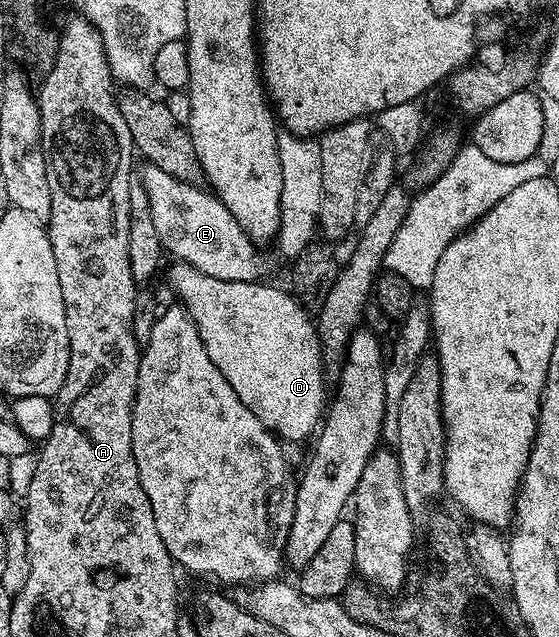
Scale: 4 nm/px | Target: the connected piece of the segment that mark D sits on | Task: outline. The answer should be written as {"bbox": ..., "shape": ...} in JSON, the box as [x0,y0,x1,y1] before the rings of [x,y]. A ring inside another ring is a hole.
{"bbox":[169,260,327,443],"shape":[[[177,260],[172,264],[174,266],[169,270],[169,286],[181,297],[178,298],[180,305],[185,307],[185,310],[189,313],[189,319],[195,324],[195,328],[199,332],[199,340],[203,340],[203,348],[207,348],[207,356],[211,356],[211,364],[215,364],[215,368],[219,368],[219,372],[223,372],[223,376],[227,380],[227,384],[231,384],[235,396],[239,396],[242,404],[278,439],[284,440],[286,443],[288,443],[287,441],[301,442],[309,433],[312,435],[318,429],[319,423],[327,410],[327,398],[325,402],[325,377],[327,377],[327,371],[321,356],[321,337],[317,335],[317,328],[310,311],[306,310],[292,293],[286,292],[284,294],[283,291],[276,290],[273,286],[261,286],[262,284],[257,282],[217,280],[215,276],[207,276],[186,262]]]}

